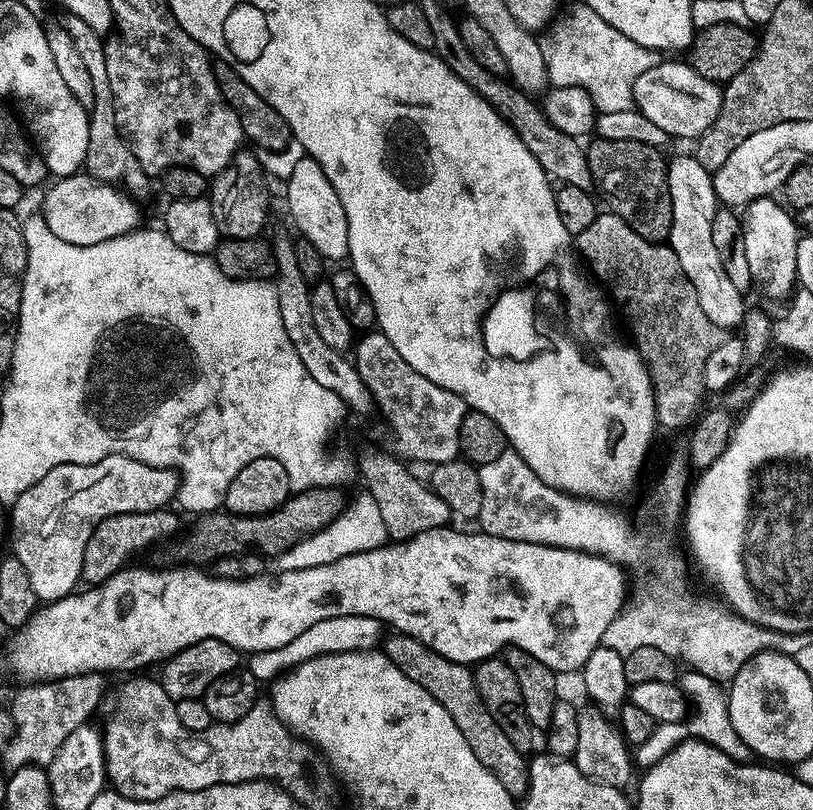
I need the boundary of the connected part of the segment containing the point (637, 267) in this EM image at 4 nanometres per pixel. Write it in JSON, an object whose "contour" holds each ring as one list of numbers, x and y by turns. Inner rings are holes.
{"contour":[[605,211,605,216,604,213,597,215,596,220,587,230,575,236,574,248,582,257,583,263,590,269,591,275,610,293,611,299,615,301,618,308,620,303,620,308,624,311,629,326,632,327,631,339,640,351,639,359,644,361,645,369,652,380,655,423,661,429,663,427,686,427,687,429,693,423,697,413,701,411,700,399,706,396,704,370,697,364,707,360,718,346,722,346,728,340,729,329,720,328,706,318,695,287,679,265,678,256,674,250,667,243,642,238,642,234,635,232,628,223,618,218,612,211],[695,364,696,369,688,372],[675,368,681,368,684,372,672,372],[676,383,684,384,684,388,676,388]]}

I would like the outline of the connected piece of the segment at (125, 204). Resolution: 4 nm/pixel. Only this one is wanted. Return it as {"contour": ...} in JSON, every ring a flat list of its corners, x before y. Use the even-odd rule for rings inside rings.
{"contour":[[87,174,62,176,55,183,44,196,42,215,50,230,58,234,62,242,70,242,74,246,94,246,141,227,140,208,136,205,139,203,117,185,95,180]]}

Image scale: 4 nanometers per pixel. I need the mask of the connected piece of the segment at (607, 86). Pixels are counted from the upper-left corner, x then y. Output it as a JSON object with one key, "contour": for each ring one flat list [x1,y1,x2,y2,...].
{"contour":[[578,2,578,12,576,12,576,54,570,54,574,60,568,60,566,56,566,66,568,70,562,70,562,80,558,82,584,82,581,89,590,94,590,98,595,102,600,112,613,112,614,110,630,110,634,107,632,102,632,91,634,82,640,74,646,74,658,63,657,53,649,48,638,46,626,34,614,30,606,18,601,18,596,13,595,8,586,6]]}

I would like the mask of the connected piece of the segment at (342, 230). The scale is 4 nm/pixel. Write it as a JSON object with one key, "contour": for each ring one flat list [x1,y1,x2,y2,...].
{"contour":[[307,154,301,157,288,176,288,208,292,211,292,220,300,231,299,235,309,240,325,261,343,261,348,255,348,223,342,202,330,178,326,178,323,166]]}

